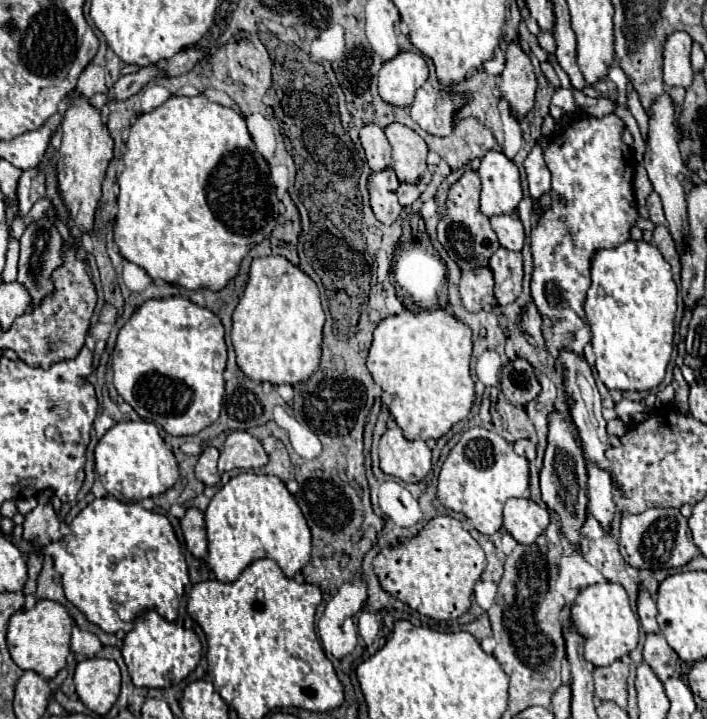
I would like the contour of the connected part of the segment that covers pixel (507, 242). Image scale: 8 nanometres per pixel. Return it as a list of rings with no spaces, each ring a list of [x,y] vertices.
[[[513,214],[491,216],[491,228],[497,234],[503,248],[507,248],[507,250],[521,250],[523,248],[525,230],[523,230],[523,224],[517,216],[513,216]]]

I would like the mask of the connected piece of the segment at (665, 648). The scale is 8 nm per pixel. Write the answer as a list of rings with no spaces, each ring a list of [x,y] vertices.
[[[661,632],[647,636],[645,648],[643,648],[645,662],[655,670],[655,674],[665,682],[675,672],[675,664],[671,660],[671,648]]]

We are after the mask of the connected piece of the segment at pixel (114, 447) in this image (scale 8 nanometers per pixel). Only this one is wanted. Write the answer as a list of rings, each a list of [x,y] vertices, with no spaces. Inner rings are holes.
[[[145,420],[117,422],[107,430],[95,448],[95,470],[109,492],[117,492],[131,502],[163,494],[179,478],[179,466],[171,448],[159,436],[157,426]]]

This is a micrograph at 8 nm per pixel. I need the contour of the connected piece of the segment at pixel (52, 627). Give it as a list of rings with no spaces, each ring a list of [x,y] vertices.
[[[39,600],[31,610],[21,608],[9,618],[9,628],[7,628],[9,654],[21,670],[35,670],[45,680],[51,680],[65,666],[65,660],[69,656],[71,628],[73,620],[59,602]]]

